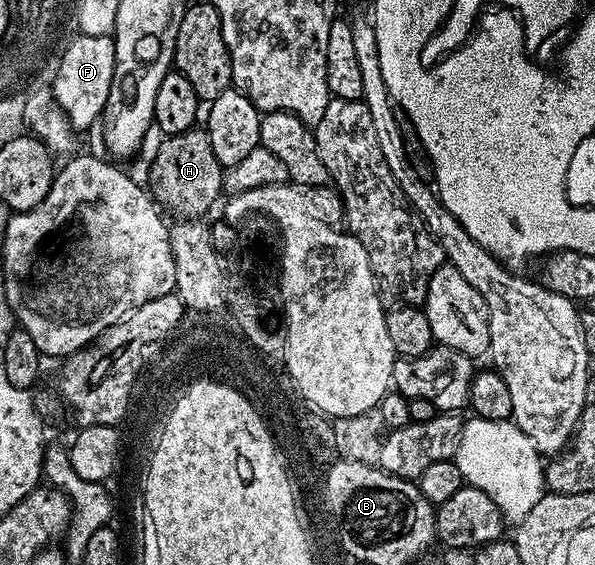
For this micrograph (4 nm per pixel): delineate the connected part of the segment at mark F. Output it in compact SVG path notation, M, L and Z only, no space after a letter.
M111 34L84 35L75 39L66 49L50 90L76 132L87 132L101 122L115 72L116 40Z

